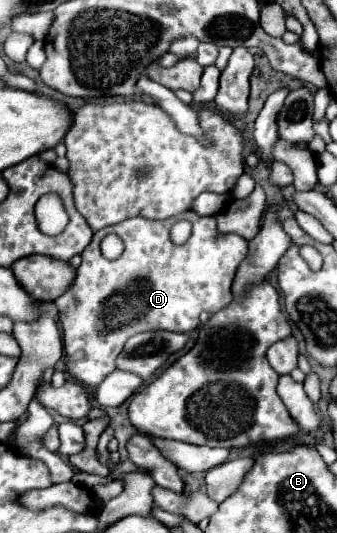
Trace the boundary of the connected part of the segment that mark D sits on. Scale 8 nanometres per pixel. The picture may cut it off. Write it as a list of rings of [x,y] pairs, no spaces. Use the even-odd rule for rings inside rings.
[[[187,211],[183,215],[165,219],[165,221],[151,221],[143,217],[127,219],[123,223],[105,227],[93,235],[93,241],[81,253],[83,261],[77,269],[75,283],[53,303],[57,307],[57,321],[63,333],[63,347],[65,347],[65,371],[71,379],[79,381],[87,387],[97,387],[105,375],[115,371],[115,359],[123,351],[123,345],[129,337],[143,333],[143,331],[175,331],[175,333],[189,333],[199,325],[201,311],[215,313],[227,307],[233,299],[231,285],[239,263],[247,257],[247,239],[235,233],[217,235],[215,217],[197,215],[195,211]],[[177,221],[191,221],[193,231],[191,237],[183,245],[175,245],[169,239],[169,229]],[[109,233],[117,233],[125,245],[121,257],[109,261],[101,255],[101,239]]]

